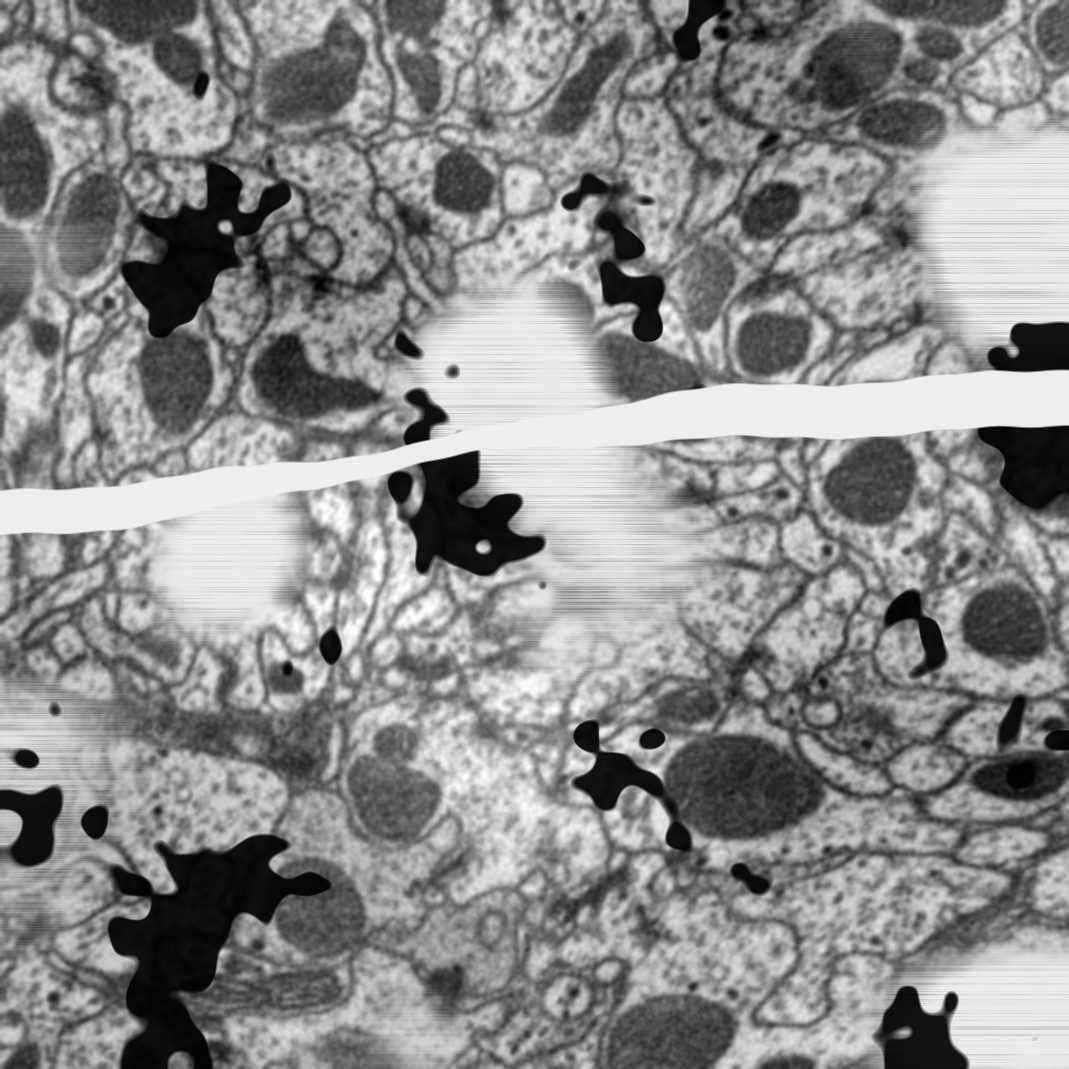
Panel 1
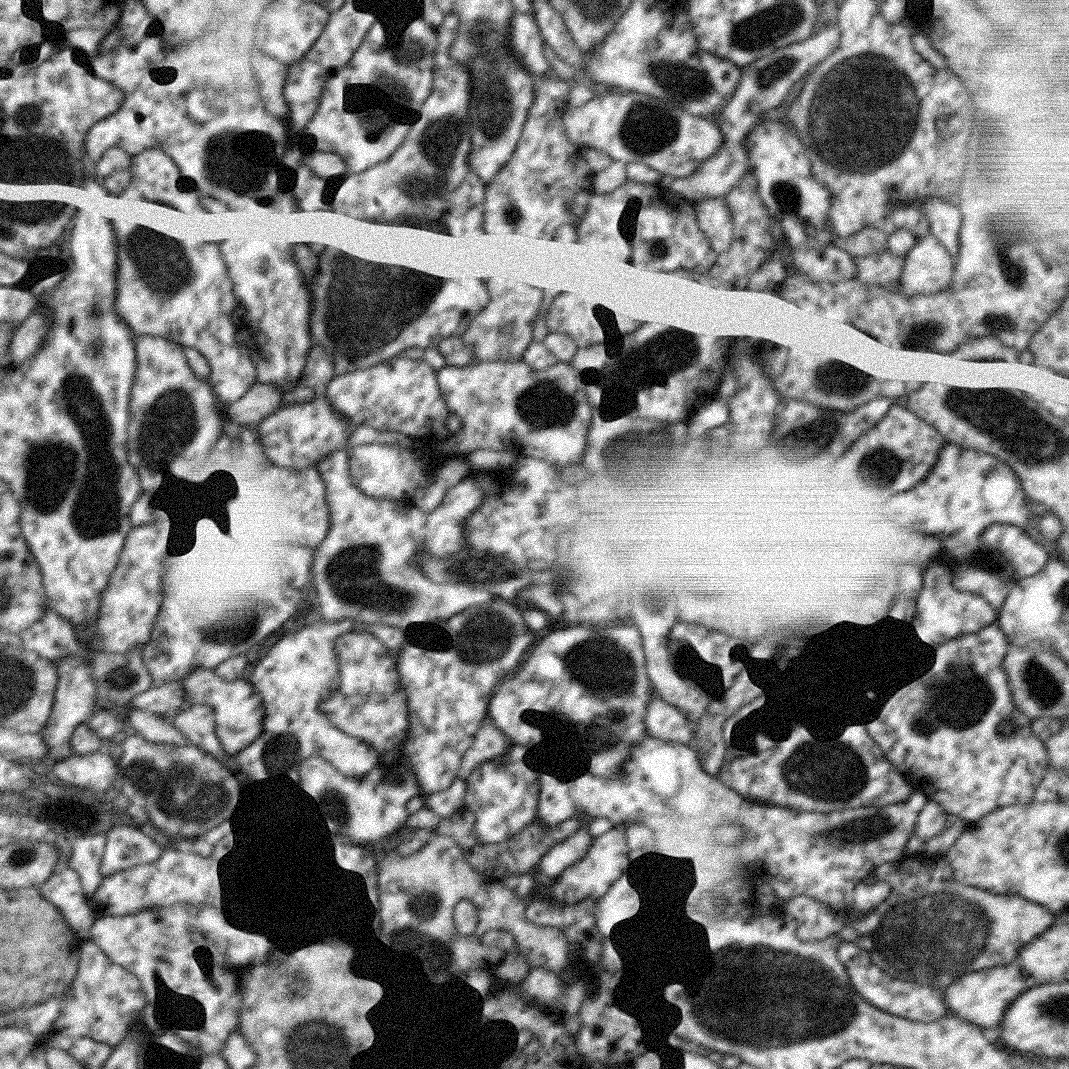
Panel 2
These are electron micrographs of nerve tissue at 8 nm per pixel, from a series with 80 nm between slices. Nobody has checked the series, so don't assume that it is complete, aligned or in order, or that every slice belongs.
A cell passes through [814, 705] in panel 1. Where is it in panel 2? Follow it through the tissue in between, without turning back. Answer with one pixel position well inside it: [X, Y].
[823, 856]

